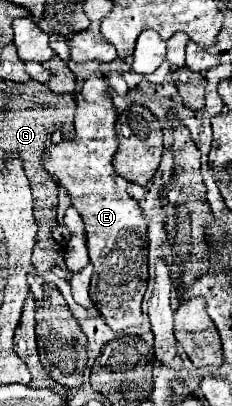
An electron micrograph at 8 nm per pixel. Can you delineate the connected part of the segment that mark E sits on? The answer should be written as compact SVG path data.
M90 76L76 96L76 104L76 138L50 144L50 154L42 156L42 164L70 192L72 202L86 224L88 252L90 262L94 264L90 298L106 324L114 332L120 332L142 324L140 302L148 282L146 220L138 202L126 192L128 182L118 176L112 166L118 148L114 130L118 114L106 82L98 76Z

